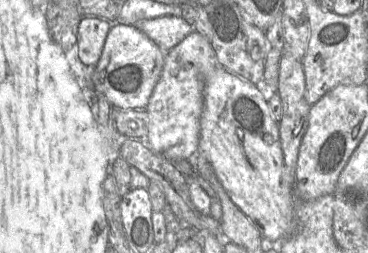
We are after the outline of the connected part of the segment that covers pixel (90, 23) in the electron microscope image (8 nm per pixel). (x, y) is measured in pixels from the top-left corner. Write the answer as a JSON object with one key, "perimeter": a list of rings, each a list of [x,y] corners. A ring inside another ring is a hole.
{"perimeter":[[[94,16],[82,17],[76,45],[79,59],[84,65],[95,67],[98,63],[110,28],[108,20]]]}

